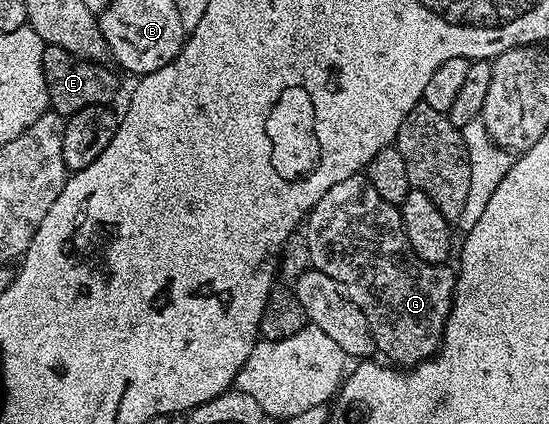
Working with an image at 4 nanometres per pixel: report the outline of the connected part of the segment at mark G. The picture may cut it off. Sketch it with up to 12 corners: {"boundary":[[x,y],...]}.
{"boundary":[[367,177],[306,220],[309,264],[407,369],[439,352],[456,271],[414,253]]}

